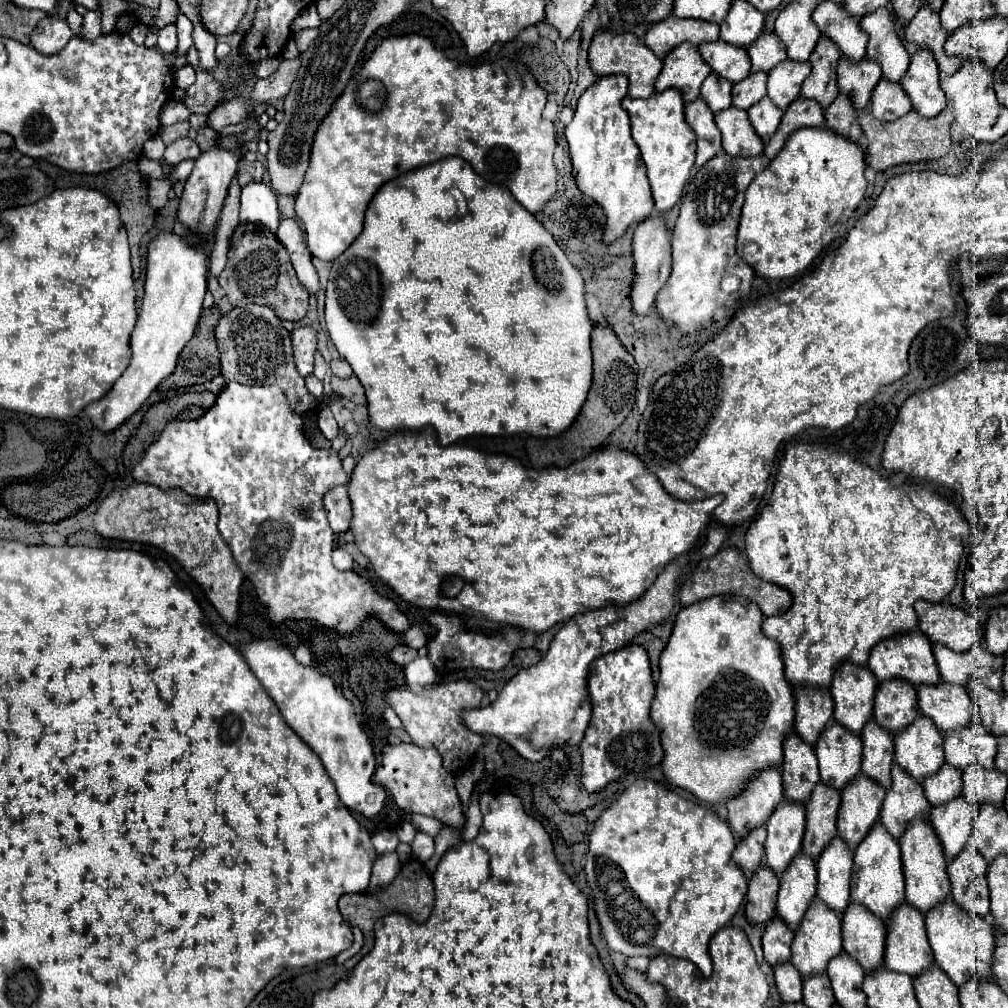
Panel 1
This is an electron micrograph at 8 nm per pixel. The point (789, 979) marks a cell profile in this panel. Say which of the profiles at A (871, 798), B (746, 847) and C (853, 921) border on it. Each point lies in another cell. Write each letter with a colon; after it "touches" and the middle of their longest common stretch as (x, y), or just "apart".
A: apart
B: apart
C: apart

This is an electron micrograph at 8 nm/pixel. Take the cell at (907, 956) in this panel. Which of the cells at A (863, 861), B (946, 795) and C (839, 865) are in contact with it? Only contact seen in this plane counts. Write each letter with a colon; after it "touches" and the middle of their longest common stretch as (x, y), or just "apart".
A: touches (893, 910)
B: apart
C: apart

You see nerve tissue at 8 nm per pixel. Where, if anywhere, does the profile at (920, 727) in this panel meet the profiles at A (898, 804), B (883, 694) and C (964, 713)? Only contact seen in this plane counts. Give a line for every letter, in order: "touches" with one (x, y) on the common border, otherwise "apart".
A: touches (906, 771)
B: touches (907, 726)
C: touches (933, 723)

